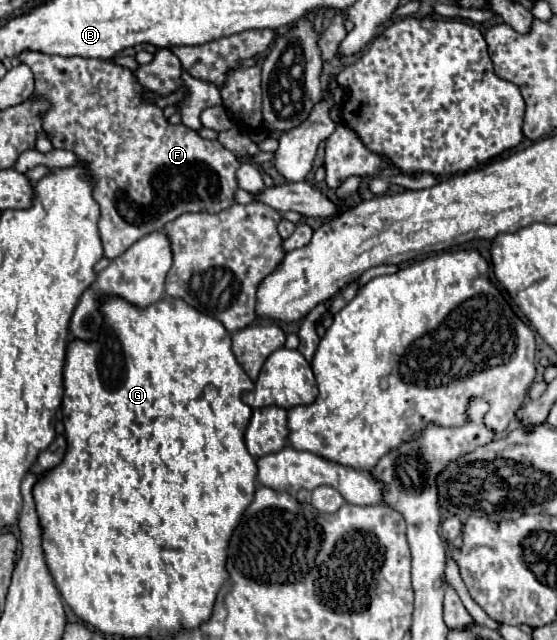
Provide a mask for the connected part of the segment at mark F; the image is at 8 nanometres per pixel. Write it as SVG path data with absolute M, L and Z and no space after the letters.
M23 52L19 58L35 74L35 92L31 100L45 98L51 102L51 108L43 116L43 130L53 148L73 150L95 180L93 196L101 206L99 234L105 258L113 260L121 256L133 242L149 232L163 230L165 224L173 222L173 218L179 218L183 212L205 210L215 214L235 204L235 194L239 190L235 174L241 166L237 156L219 144L219 140L201 138L183 124L169 124L161 108L141 100L143 88L129 68L115 66L109 60L61 58L41 52Z

